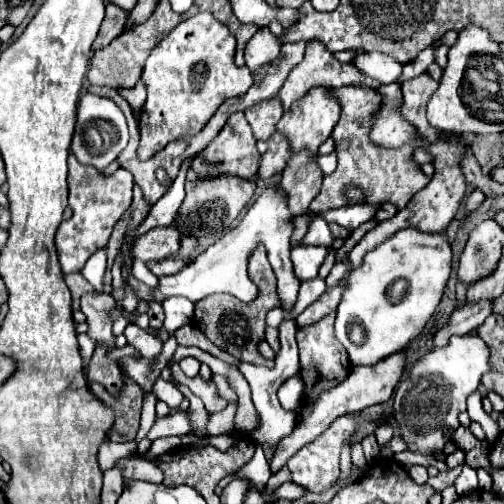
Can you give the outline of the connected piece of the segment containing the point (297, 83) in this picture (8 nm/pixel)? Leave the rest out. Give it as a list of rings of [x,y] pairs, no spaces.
[[[307,42],[305,58],[291,70],[291,74],[285,80],[285,84],[277,92],[277,96],[279,96],[279,100],[283,104],[283,110],[289,112],[291,106],[295,102],[299,102],[315,86],[321,86],[321,88],[337,88],[337,86],[369,86],[369,88],[379,88],[379,82],[363,76],[351,62],[347,62],[347,64],[337,62],[333,58],[333,54],[321,42]]]

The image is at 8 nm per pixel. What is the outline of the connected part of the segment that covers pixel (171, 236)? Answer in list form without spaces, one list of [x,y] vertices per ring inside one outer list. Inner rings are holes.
[[[171,226],[153,228],[133,242],[133,256],[143,262],[165,260],[169,256],[175,256],[175,252],[179,252],[179,240],[181,240],[179,232]]]

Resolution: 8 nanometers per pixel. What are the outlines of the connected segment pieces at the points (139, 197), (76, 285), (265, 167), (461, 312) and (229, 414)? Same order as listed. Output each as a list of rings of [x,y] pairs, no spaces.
[[[135,184],[133,188],[133,204],[131,208],[123,214],[123,218],[119,220],[119,224],[115,224],[113,228],[113,234],[111,234],[111,240],[109,240],[109,260],[107,260],[107,274],[105,274],[105,292],[111,292],[111,264],[113,264],[113,258],[115,254],[121,250],[121,242],[123,242],[123,236],[133,228],[133,226],[139,226],[145,216],[149,214],[149,204],[143,200],[143,194],[139,190],[139,186]]]
[[[81,272],[65,274],[65,282],[67,282],[67,286],[69,286],[71,294],[73,294],[73,304],[71,304],[71,308],[73,308],[73,312],[75,312],[75,310],[77,310],[77,302],[79,302],[79,298],[81,298],[81,294],[83,294],[83,292],[91,292],[93,288],[91,288],[91,284],[81,276]]]
[[[275,132],[275,134],[271,136],[271,140],[267,140],[267,146],[269,146],[269,148],[267,148],[267,152],[261,156],[259,174],[257,174],[261,180],[269,180],[269,178],[273,178],[275,174],[279,174],[279,172],[285,168],[289,156],[291,156],[289,144],[287,144],[287,140],[285,140],[279,132]]]
[[[479,300],[475,304],[465,304],[463,308],[457,308],[445,328],[441,328],[435,334],[435,346],[445,346],[449,336],[453,334],[469,334],[475,330],[487,316],[491,316],[491,304],[493,300]]]
[[[229,404],[223,412],[211,414],[209,424],[207,424],[207,434],[209,436],[217,436],[219,430],[233,430],[235,412],[237,412],[237,404]]]

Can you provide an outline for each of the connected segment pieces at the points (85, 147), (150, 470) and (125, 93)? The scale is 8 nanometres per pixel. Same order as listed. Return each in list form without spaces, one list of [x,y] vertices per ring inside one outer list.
[[[95,94],[81,96],[79,108],[77,108],[77,126],[71,142],[71,152],[77,156],[77,160],[81,164],[95,166],[97,170],[105,170],[127,146],[127,142],[129,142],[127,120],[115,102],[107,98],[99,98]]]
[[[137,456],[121,460],[119,466],[123,466],[123,478],[125,480],[145,480],[145,482],[153,482],[153,484],[163,482],[163,472],[159,470],[159,466],[153,462],[141,460]]]
[[[141,80],[135,88],[123,88],[123,90],[119,90],[119,94],[129,102],[131,110],[141,110],[145,104],[145,86]]]

